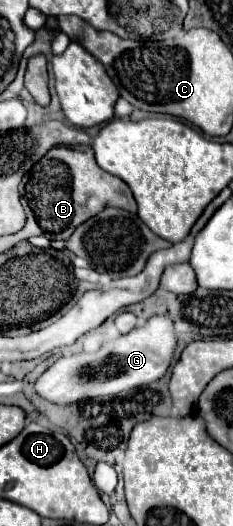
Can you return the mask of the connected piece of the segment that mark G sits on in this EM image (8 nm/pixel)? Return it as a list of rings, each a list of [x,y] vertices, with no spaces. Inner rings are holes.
[[[153,315],[145,321],[143,327],[137,327],[125,335],[119,335],[113,341],[101,345],[95,353],[77,353],[57,359],[37,381],[35,391],[39,397],[55,405],[71,405],[79,401],[109,401],[117,399],[123,393],[149,385],[165,375],[175,353],[177,337],[173,321],[167,315]]]

